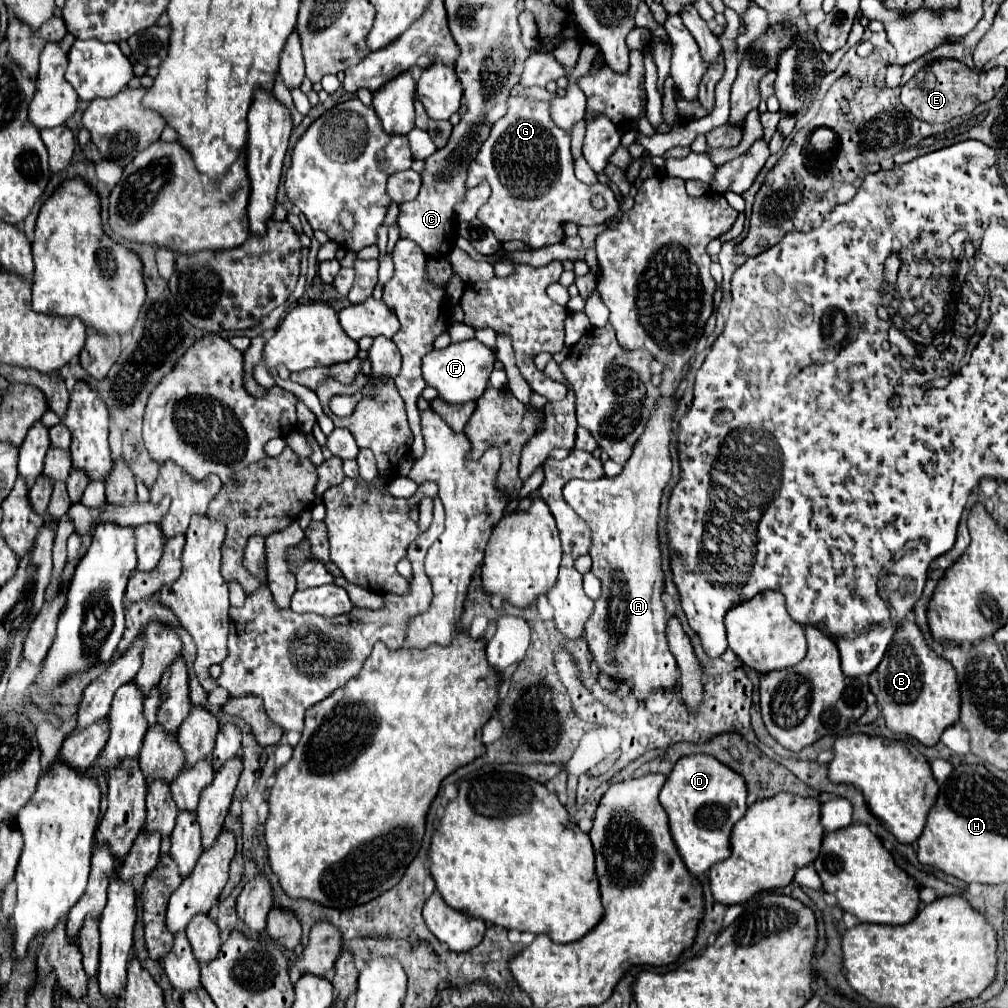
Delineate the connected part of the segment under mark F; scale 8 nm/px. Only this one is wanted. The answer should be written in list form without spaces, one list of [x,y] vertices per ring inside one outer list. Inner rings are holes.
[[[464,340],[446,346],[444,350],[432,350],[422,358],[422,376],[428,386],[438,390],[438,396],[448,404],[476,402],[488,386],[488,376],[494,368],[494,352],[478,340]]]

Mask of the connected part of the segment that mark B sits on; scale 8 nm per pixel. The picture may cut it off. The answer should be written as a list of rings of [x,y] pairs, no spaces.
[[[902,620],[898,624],[888,650],[880,666],[870,674],[868,684],[882,708],[886,726],[892,732],[916,738],[924,746],[934,746],[942,732],[958,722],[960,694],[956,670],[926,646],[920,628],[912,620]]]

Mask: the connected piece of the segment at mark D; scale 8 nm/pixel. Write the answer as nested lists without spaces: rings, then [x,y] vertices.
[[[684,756],[670,772],[660,792],[660,802],[668,814],[676,850],[690,874],[704,874],[710,866],[728,858],[730,830],[746,814],[744,778],[734,774],[734,770],[728,770],[728,766],[712,756]]]

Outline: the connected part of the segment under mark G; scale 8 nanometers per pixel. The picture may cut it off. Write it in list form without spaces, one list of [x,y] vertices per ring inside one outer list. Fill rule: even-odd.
[[[510,98],[508,100],[508,114],[492,126],[492,134],[480,146],[480,152],[474,160],[474,164],[468,170],[468,180],[466,186],[474,188],[482,180],[490,184],[490,198],[488,202],[478,210],[478,220],[486,224],[500,242],[508,240],[522,240],[524,244],[532,248],[542,248],[550,244],[562,242],[562,224],[564,222],[574,222],[578,226],[596,226],[602,224],[606,218],[616,216],[620,210],[618,200],[614,198],[614,192],[604,186],[604,184],[594,184],[586,186],[574,176],[574,160],[570,154],[570,134],[566,134],[562,128],[558,128],[548,112],[548,102],[538,102],[532,98]],[[600,194],[606,202],[602,210],[596,210],[592,206],[592,196]]]

